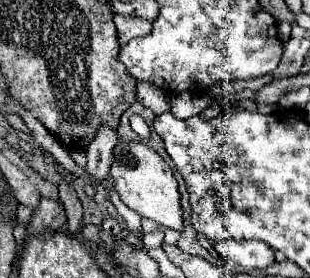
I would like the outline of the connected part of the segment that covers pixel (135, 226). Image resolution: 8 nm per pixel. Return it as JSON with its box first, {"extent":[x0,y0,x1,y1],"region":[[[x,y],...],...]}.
{"extent":[103,179,144,239],"region":[[[109,179],[104,180],[103,183],[109,190],[111,202],[113,202],[124,221],[127,222],[126,224],[128,226],[129,233],[140,236],[140,239],[142,239],[144,233],[141,226],[141,216],[121,201],[117,192],[113,189],[112,183]]]}

